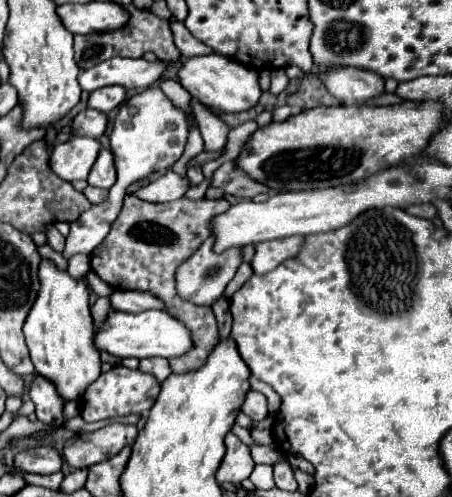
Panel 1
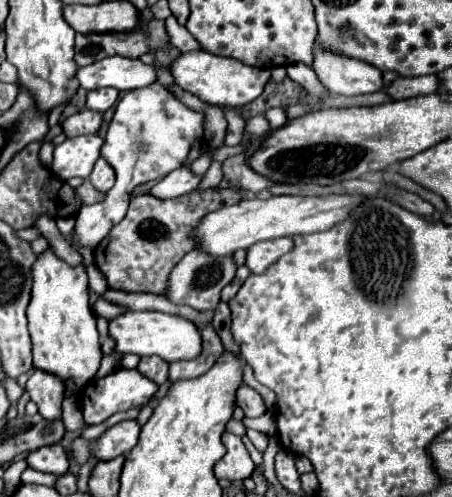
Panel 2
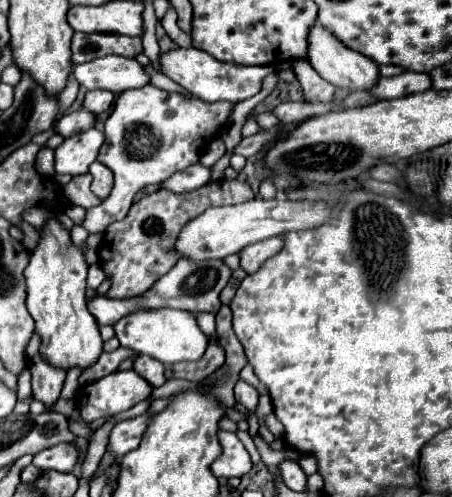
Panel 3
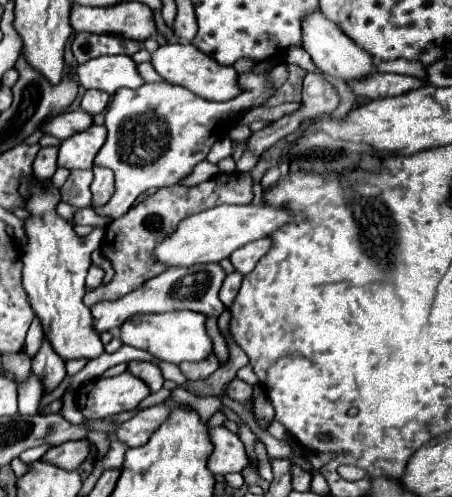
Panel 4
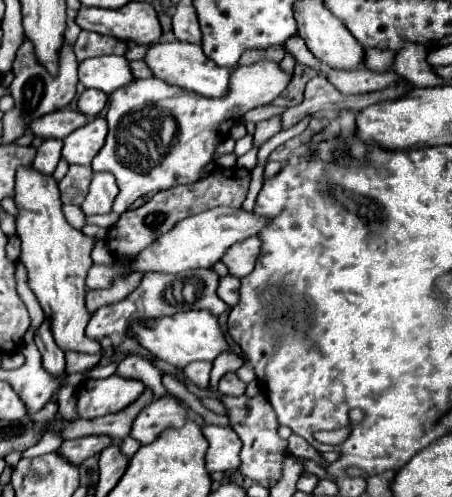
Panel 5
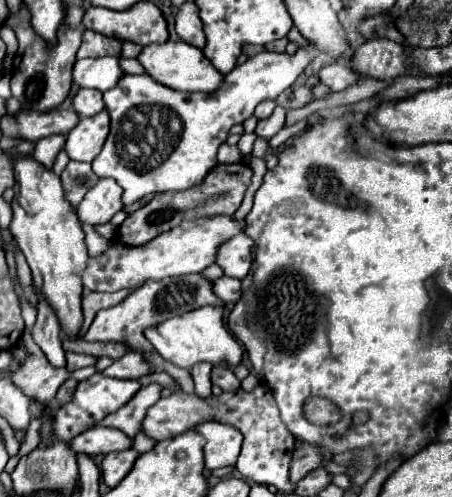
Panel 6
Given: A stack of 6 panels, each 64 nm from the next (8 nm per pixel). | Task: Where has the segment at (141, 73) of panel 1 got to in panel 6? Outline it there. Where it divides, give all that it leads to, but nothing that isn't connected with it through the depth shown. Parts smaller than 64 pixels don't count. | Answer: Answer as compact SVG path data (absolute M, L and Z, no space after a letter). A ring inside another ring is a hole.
M116 56L84 58L76 60L74 64L74 82L82 88L96 88L100 92L106 92L114 88L122 76L124 70Z

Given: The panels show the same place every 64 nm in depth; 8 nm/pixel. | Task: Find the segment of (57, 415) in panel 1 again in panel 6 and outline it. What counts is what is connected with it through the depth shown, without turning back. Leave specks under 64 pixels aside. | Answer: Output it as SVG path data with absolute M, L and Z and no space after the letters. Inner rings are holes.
M38 294L38 300L40 300L40 310L32 330L32 338L40 346L40 350L46 354L48 362L54 368L62 368L66 366L66 358L64 358L62 342L60 342L60 326L58 326L56 314L52 312L52 308L48 308L48 304L42 300L40 294Z

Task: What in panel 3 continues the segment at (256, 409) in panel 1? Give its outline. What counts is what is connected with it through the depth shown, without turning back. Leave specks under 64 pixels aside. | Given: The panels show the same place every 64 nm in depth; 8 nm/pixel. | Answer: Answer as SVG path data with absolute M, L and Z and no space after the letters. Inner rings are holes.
M238 380L238 382L236 382L236 386L234 386L234 396L236 396L236 402L240 402L244 408L248 408L248 432L253 438L259 430L258 420L256 420L258 392L256 392L250 384L246 384L246 382Z

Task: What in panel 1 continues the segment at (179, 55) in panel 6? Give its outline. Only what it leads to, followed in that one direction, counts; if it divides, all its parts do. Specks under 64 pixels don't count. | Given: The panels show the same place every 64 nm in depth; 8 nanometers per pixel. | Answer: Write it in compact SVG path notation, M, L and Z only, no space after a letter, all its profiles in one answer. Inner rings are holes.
M210 54L210 56L198 56L198 58L186 58L182 68L180 68L180 84L190 92L192 98L196 98L200 104L214 112L224 112L224 114L240 114L256 106L262 90L256 80L256 70L220 56L220 54Z

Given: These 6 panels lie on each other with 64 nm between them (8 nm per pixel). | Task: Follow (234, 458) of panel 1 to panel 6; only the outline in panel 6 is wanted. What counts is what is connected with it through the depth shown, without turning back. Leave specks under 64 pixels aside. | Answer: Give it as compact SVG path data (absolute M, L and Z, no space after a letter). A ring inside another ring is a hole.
M202 422L196 426L196 432L204 438L204 460L208 470L234 466L240 446L242 434L222 422Z

